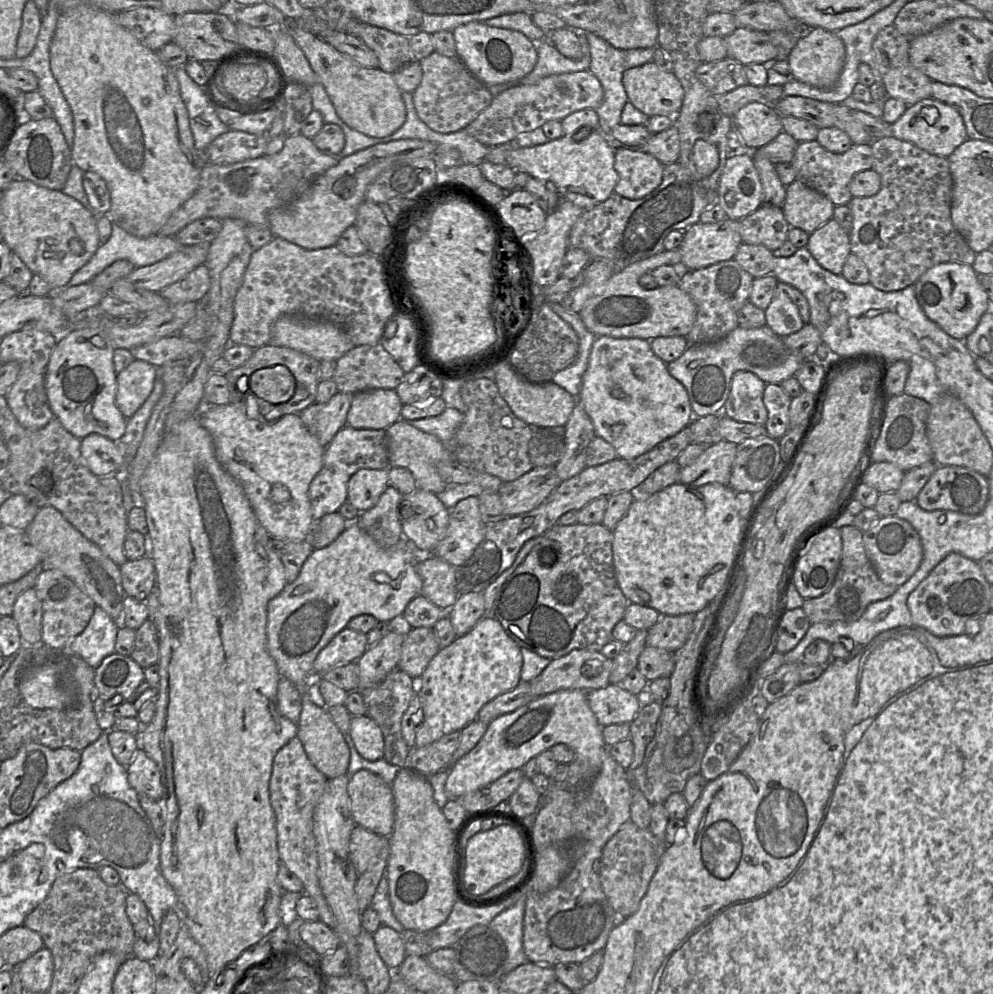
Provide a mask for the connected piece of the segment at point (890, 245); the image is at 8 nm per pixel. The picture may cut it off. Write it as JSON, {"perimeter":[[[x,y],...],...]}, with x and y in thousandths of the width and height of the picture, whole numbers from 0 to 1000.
{"perimeter":[[[900,137],[879,140],[878,171],[887,178],[887,189],[876,198],[858,198],[853,205],[858,213],[857,255],[864,258],[876,275],[876,285],[890,294],[908,292],[922,283],[938,269],[947,265],[979,267],[982,255],[963,231],[958,220],[960,180],[953,158],[944,157]]]}

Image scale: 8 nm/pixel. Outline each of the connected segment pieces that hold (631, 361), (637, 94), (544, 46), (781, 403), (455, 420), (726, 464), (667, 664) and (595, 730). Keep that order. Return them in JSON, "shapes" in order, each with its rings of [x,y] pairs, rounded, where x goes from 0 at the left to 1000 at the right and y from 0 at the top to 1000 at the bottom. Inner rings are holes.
{"shapes":[[[[600,338],[581,403],[595,422],[600,439],[617,449],[622,460],[638,462],[694,429],[699,419],[691,390],[677,379],[658,353],[655,343],[642,340]]],[[[659,61],[630,70],[626,84],[632,102],[654,118],[679,118],[687,107],[689,91],[685,81]]],[[[588,32],[583,33],[583,41],[586,50],[586,58],[584,59],[574,59],[567,56],[551,39],[541,42],[541,63],[535,73],[522,80],[490,86],[491,92],[495,98],[498,98],[513,89],[524,86],[537,86],[554,75],[592,70],[595,56]]],[[[773,385],[768,395],[768,404],[773,414],[771,437],[780,443],[788,441],[796,431],[795,410],[798,400],[785,386]]],[[[449,409],[440,419],[411,424],[424,434],[438,438],[452,453],[452,444],[458,438],[467,422],[467,415],[459,410]]],[[[731,443],[712,448],[698,466],[686,471],[684,485],[695,489],[734,488],[742,450],[741,446]]],[[[650,650],[641,669],[641,673],[654,686],[665,681],[675,681],[679,671],[679,656],[655,650]]],[[[565,694],[539,702],[532,708],[510,718],[507,718],[491,728],[491,732],[480,749],[469,760],[459,766],[451,774],[451,783],[448,788],[448,797],[452,805],[460,805],[466,800],[485,794],[513,776],[526,774],[538,762],[541,762],[556,751],[568,747],[579,757],[579,764],[584,767],[587,775],[587,784],[599,782],[612,758],[611,749],[607,743],[607,730],[605,730],[591,704],[591,697],[587,694]]]]}

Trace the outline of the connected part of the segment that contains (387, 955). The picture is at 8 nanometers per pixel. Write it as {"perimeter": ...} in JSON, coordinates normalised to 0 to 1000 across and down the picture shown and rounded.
{"perimeter":[[[385,931],[377,940],[379,955],[387,969],[395,976],[403,974],[409,964],[409,955],[403,939]]]}

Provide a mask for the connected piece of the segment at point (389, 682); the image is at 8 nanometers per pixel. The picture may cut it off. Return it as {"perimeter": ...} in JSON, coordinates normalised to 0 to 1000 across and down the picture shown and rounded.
{"perimeter":[[[399,673],[382,688],[365,695],[370,710],[369,719],[382,729],[387,740],[387,763],[393,769],[403,773],[406,772],[413,754],[405,740],[405,721],[411,713],[414,703],[420,697],[420,689],[420,684],[409,676]]]}

